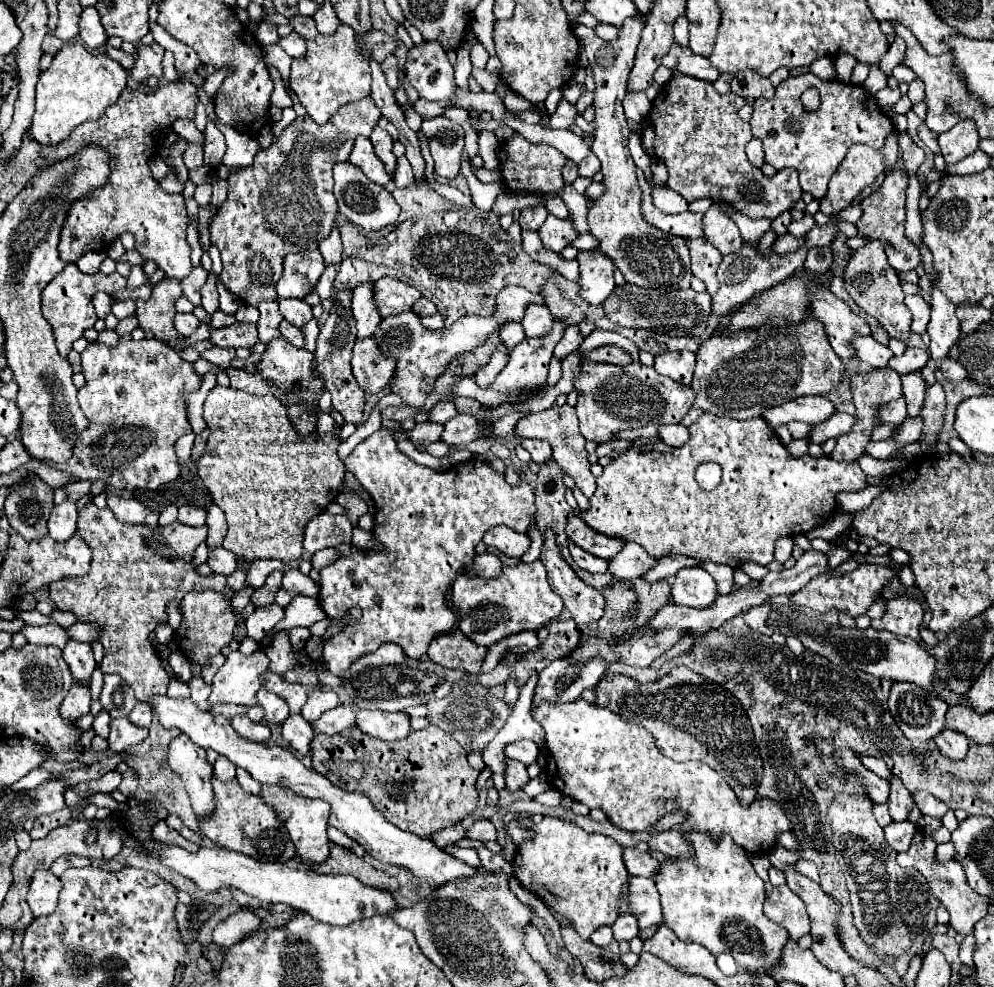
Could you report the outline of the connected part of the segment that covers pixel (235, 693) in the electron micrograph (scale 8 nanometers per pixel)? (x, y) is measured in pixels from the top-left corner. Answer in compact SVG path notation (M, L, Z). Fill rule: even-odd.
M231 652L227 662L213 678L209 702L255 706L255 694L261 688L259 674L265 672L267 666L269 660L265 660L263 652L255 652L251 656L245 656L243 652Z

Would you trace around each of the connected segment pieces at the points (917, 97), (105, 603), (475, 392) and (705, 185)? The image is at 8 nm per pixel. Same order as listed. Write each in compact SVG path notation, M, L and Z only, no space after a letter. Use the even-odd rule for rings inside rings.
M915 78L911 84L909 84L909 92L907 92L907 96L909 96L909 100L913 102L913 104L917 104L917 102L921 102L923 100L923 80L919 80L919 78Z
M93 502L79 510L77 534L91 548L93 560L87 576L65 578L51 584L51 600L57 610L73 612L79 620L97 622L103 626L101 644L105 656L101 670L107 674L121 674L127 684L137 692L139 702L149 702L155 696L165 696L171 676L167 674L163 660L153 652L149 636L159 622L165 622L165 606L169 600L181 600L189 592L217 590L227 594L225 576L200 575L196 568L189 568L197 546L207 540L207 526L191 528L179 522L169 526L145 528L117 524L117 518L109 508L101 510ZM181 556L189 556L185 562Z
M555 322L553 330L547 334L547 336L541 336L538 338L525 338L521 340L521 344L517 344L511 354L509 354L509 362L507 366L501 370L501 374L495 378L495 382L485 388L485 390L479 390L479 386L473 382L473 378L461 378L457 380L453 386L451 386L451 392L453 396L469 396L469 398L475 398L479 400L485 408L493 408L493 406L499 406L503 402L519 402L519 392L525 392L525 390L533 390L533 388L539 388L539 386L545 386L545 380L547 380L547 366L549 366L549 360L553 356L553 350L557 346L557 342L563 338L567 330L567 324L563 322Z
M675 74L673 80L669 80L659 96L653 102L651 112L643 118L641 124L641 142L645 152L653 160L661 160L667 166L669 178L667 186L681 194L687 202L695 202L699 198L721 198L727 204L731 204L737 212L757 220L757 218L777 218L783 210L789 210L793 202L801 198L801 186L797 180L797 170L783 168L775 176L765 176L757 166L753 166L745 156L745 144L753 138L749 122L743 122L739 118L739 108L745 106L745 98L735 94L721 96L715 92L711 82L703 82L685 74Z

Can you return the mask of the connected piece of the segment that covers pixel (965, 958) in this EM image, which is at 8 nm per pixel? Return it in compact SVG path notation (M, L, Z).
M973 934L963 938L963 944L961 944L961 962L967 966L967 968L973 968Z

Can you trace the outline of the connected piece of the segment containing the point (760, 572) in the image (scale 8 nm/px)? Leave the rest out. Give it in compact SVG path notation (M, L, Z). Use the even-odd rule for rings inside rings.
M739 562L737 566L735 566L737 570L741 570L741 572L745 572L749 578L753 578L753 580L763 580L763 576L767 574L767 568L765 566L759 566L759 564L755 564L755 562Z

